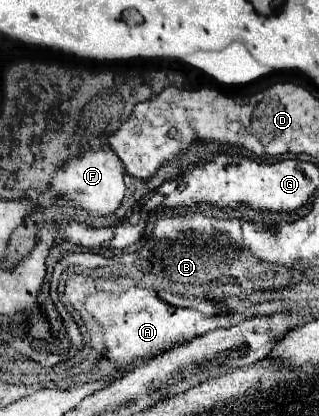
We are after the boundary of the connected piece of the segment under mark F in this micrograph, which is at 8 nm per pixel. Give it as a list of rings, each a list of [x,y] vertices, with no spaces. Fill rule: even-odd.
[[[99,149],[99,151],[85,151],[77,157],[69,157],[53,175],[53,187],[49,187],[43,193],[43,207],[55,197],[65,195],[73,199],[79,207],[87,209],[93,215],[113,215],[123,199],[125,183],[123,183],[123,163],[111,149]]]

